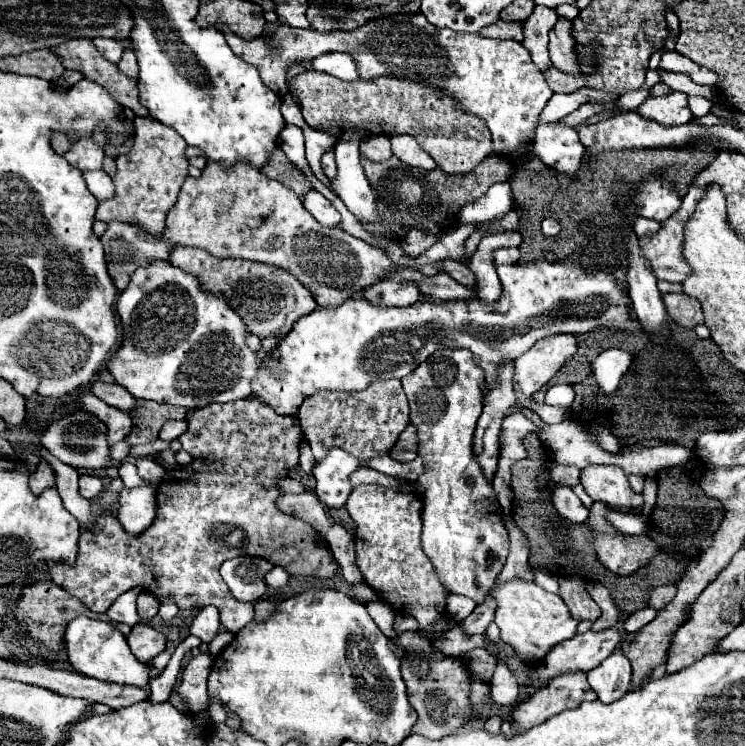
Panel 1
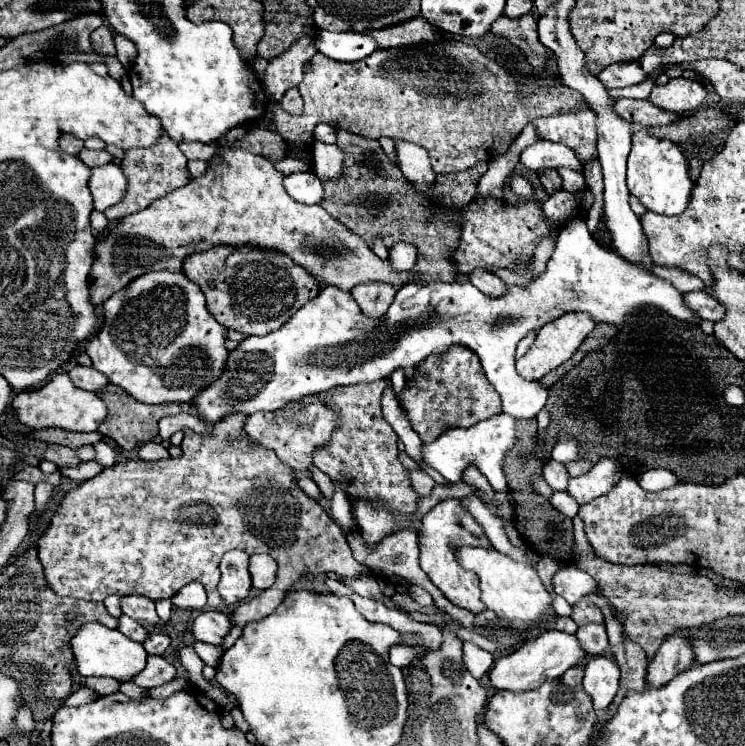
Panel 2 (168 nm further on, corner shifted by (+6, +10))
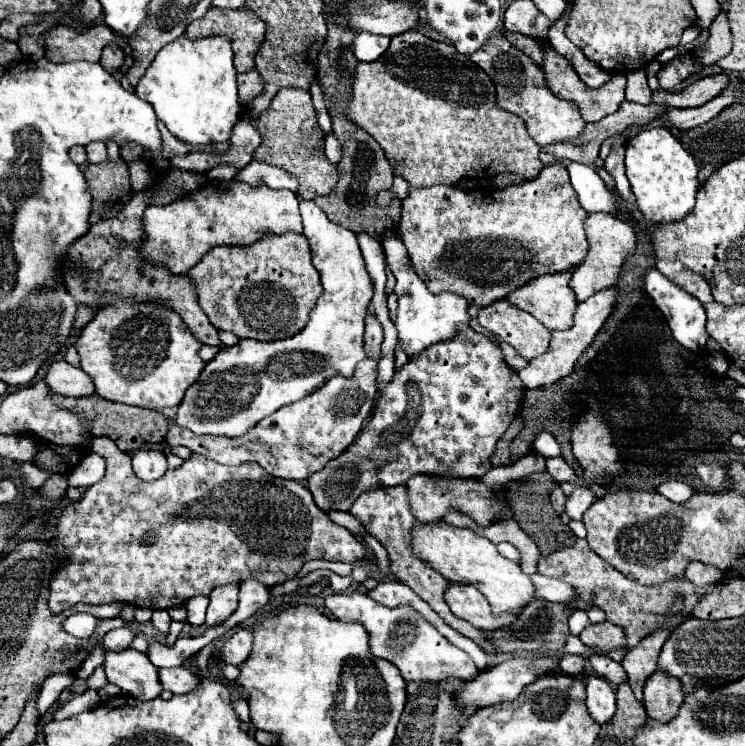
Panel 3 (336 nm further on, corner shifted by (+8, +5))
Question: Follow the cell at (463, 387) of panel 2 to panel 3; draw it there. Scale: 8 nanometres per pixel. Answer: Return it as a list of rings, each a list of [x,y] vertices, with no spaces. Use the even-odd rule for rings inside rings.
[[[459,326],[453,340],[429,346],[395,372],[393,380],[385,386],[367,428],[361,430],[359,438],[339,458],[333,458],[333,462],[329,462],[321,472],[313,474],[307,480],[307,488],[321,510],[347,512],[353,500],[363,490],[369,490],[369,486],[405,484],[415,474],[425,472],[445,478],[479,478],[491,468],[489,458],[497,440],[519,414],[523,392],[523,384],[505,364],[501,348],[473,328]]]

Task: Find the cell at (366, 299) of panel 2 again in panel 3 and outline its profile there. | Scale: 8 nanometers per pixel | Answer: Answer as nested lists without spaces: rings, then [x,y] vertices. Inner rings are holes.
[[[367,310],[365,314],[365,348],[369,350],[369,360],[361,362],[355,376],[335,376],[329,382],[325,382],[319,390],[305,396],[303,400],[297,400],[293,404],[287,404],[279,408],[275,414],[263,418],[253,426],[249,432],[237,438],[225,438],[225,436],[197,436],[191,430],[185,430],[177,424],[173,424],[165,436],[167,446],[187,446],[189,450],[203,454],[219,464],[237,466],[243,462],[257,462],[263,466],[269,474],[277,478],[289,478],[297,482],[307,482],[311,474],[325,468],[325,464],[333,458],[337,458],[343,450],[347,450],[357,434],[361,432],[365,420],[371,414],[373,398],[377,394],[375,388],[375,376],[377,376],[377,350],[383,342],[383,326],[379,324],[377,316]]]

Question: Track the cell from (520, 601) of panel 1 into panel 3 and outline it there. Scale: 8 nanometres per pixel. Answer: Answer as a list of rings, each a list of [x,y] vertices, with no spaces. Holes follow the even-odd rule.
[[[431,522],[423,526],[419,524],[413,530],[413,554],[417,554],[421,560],[425,558],[425,562],[429,562],[429,566],[441,572],[447,580],[457,578],[463,584],[477,586],[489,604],[499,612],[517,614],[535,598],[535,586],[531,578],[521,572],[519,564],[503,558],[493,542],[477,536],[469,528],[457,528],[445,522]]]

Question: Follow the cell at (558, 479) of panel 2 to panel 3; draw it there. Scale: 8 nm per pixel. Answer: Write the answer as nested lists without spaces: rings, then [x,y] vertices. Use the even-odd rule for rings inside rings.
[[[553,484],[553,492],[551,492],[551,504],[553,504],[553,508],[557,510],[557,514],[561,514],[563,510],[565,510],[565,500],[567,500],[567,496],[565,496],[565,492],[561,490],[561,484]]]

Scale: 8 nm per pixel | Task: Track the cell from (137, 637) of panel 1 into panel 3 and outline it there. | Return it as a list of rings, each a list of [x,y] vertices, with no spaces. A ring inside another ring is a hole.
[[[123,626],[123,628],[117,628],[117,630],[109,630],[101,644],[107,650],[125,650],[133,642],[133,638],[135,638],[133,630],[129,626]]]

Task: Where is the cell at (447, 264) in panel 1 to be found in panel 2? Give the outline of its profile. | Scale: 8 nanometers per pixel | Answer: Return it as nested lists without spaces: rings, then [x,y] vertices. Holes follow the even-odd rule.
[[[475,269],[471,275],[469,275],[469,281],[481,291],[485,293],[487,297],[501,297],[507,293],[507,283],[501,281],[497,275],[493,273],[487,273],[483,269]]]

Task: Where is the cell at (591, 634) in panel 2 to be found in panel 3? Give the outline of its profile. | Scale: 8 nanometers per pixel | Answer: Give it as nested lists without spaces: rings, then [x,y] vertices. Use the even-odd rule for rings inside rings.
[[[565,654],[565,656],[561,658],[559,668],[561,668],[565,674],[579,676],[579,674],[585,670],[587,662],[589,662],[589,660],[587,660],[585,656],[581,656],[581,654]]]

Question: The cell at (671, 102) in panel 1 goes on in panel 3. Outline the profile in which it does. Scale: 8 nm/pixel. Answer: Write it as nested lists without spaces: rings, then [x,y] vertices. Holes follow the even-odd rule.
[[[715,74],[715,76],[699,78],[697,82],[689,84],[681,92],[667,92],[659,88],[653,92],[653,102],[669,108],[695,108],[721,94],[727,82],[729,82],[727,74]]]

